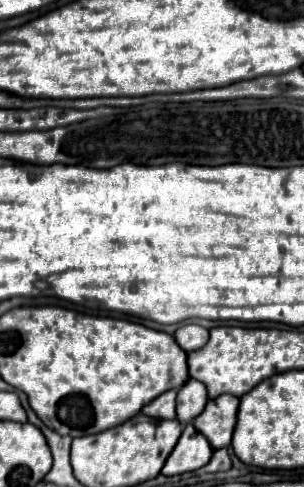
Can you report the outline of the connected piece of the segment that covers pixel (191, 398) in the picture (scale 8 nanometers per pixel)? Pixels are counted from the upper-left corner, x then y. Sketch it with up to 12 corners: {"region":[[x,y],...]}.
{"region":[[191,378],[177,394],[183,426],[207,404],[205,386]]}

